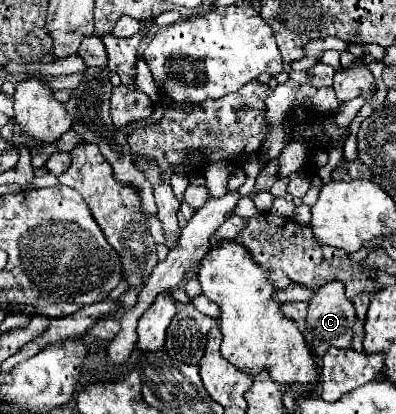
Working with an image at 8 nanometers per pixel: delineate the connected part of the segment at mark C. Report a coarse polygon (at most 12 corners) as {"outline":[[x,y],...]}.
{"outline":[[341,281],[309,299],[305,329],[315,357],[349,347],[353,303]]}

